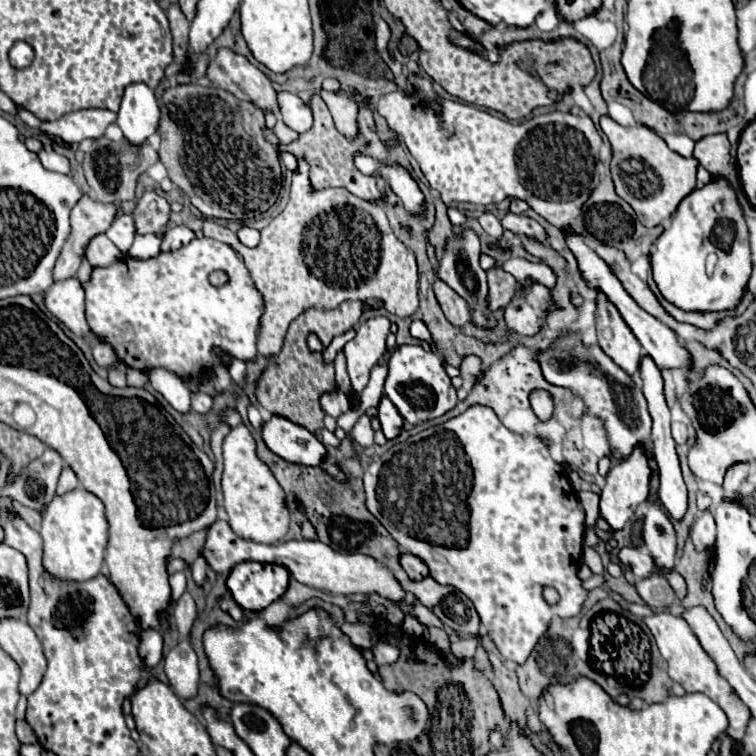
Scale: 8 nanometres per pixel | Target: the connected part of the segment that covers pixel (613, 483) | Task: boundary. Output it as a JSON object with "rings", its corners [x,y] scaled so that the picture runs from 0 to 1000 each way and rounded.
{"rings":[[[837,598],[837,603],[832,603],[832,608],[821,608],[816,611],[813,619],[806,622],[803,627],[803,640],[795,648],[795,685],[808,696],[811,704],[824,701],[824,696],[835,688],[835,683],[840,680],[843,669],[848,664],[853,664],[856,653],[858,653],[858,614],[853,608],[853,603],[848,603],[848,598]]]}

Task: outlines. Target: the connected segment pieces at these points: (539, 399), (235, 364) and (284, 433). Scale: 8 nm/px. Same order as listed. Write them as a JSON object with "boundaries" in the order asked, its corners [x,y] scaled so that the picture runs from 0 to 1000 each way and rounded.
{"boundaries":[[[[705,519],[705,545],[716,556],[724,556],[731,548],[731,532],[724,519]]],[[[310,474],[306,478],[304,484],[302,485],[302,491],[304,493],[304,497],[307,503],[317,512],[320,513],[325,504],[325,484],[321,478]]],[[[361,550],[348,561],[345,574],[356,595],[385,614],[422,616],[433,603],[430,587],[417,574],[382,558],[380,553]]]]}

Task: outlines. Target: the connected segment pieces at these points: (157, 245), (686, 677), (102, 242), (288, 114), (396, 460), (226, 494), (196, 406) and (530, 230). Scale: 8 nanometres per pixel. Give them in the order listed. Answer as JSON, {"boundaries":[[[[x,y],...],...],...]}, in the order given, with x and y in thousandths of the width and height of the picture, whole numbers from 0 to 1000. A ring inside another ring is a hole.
{"boundaries":[[[[179,310],[179,320],[171,328],[171,339],[176,341],[205,341],[213,333],[216,312],[210,310]]],[[[872,810],[872,812],[864,812],[864,815],[853,815],[851,823],[858,828],[864,844],[869,847],[874,868],[882,873],[885,894],[893,902],[898,902],[909,915],[927,915],[927,918],[938,921],[943,929],[948,929],[964,950],[962,974],[967,974],[971,980],[978,983],[983,978],[983,971],[985,971],[993,942],[991,942],[991,937],[985,937],[985,931],[980,931],[980,926],[975,923],[975,918],[970,915],[964,902],[954,899],[954,894],[948,894],[948,881],[935,868],[935,862],[927,857],[922,841],[917,841],[917,836],[906,825],[906,820],[885,812],[885,810]]],[[[128,310],[118,317],[118,323],[112,325],[112,339],[120,347],[120,352],[144,352],[149,349],[149,344],[163,341],[163,336],[139,310]]],[[[369,122],[366,132],[369,132],[369,140],[372,140],[372,156],[382,169],[388,169],[396,177],[411,172],[411,167],[414,167],[411,143],[403,140],[403,135],[393,124]]],[[[631,534],[631,537],[623,537],[618,545],[612,545],[610,550],[591,556],[591,558],[583,561],[583,563],[565,566],[565,569],[560,569],[560,571],[544,577],[544,579],[541,579],[538,585],[533,585],[533,587],[520,587],[517,595],[512,595],[507,603],[496,606],[496,608],[488,614],[488,619],[483,622],[483,627],[480,627],[480,646],[483,646],[483,653],[485,653],[483,669],[485,669],[485,675],[491,675],[491,677],[496,680],[496,685],[515,701],[515,706],[525,714],[525,720],[528,720],[536,730],[541,730],[541,733],[557,738],[557,741],[567,749],[570,765],[575,765],[581,772],[589,772],[589,770],[597,772],[599,778],[610,780],[610,783],[626,796],[626,802],[628,802],[628,807],[631,807],[631,812],[634,812],[634,817],[636,817],[636,825],[644,828],[647,844],[649,844],[652,852],[657,854],[660,865],[665,868],[665,873],[676,873],[676,876],[681,876],[681,878],[692,878],[692,876],[700,870],[700,865],[705,862],[705,857],[710,854],[713,844],[724,836],[724,831],[726,831],[726,825],[729,825],[731,807],[729,807],[729,802],[721,799],[721,794],[718,794],[718,788],[716,788],[718,775],[731,775],[731,778],[737,778],[737,783],[739,783],[739,788],[742,788],[742,794],[739,794],[737,802],[763,802],[763,804],[769,804],[769,802],[774,799],[774,794],[776,794],[776,780],[771,778],[771,770],[769,770],[769,765],[763,762],[766,746],[769,746],[769,743],[766,743],[766,738],[769,738],[766,733],[771,730],[774,677],[771,677],[771,672],[769,672],[769,667],[766,667],[763,651],[758,648],[758,643],[755,643],[755,638],[753,638],[753,632],[750,632],[747,627],[750,627],[750,624],[729,606],[724,590],[721,590],[716,582],[710,582],[708,577],[689,577],[689,574],[673,571],[673,569],[660,558],[660,553],[655,550],[655,545],[652,545],[649,540],[642,540],[642,537],[634,537],[634,534]]],[[[316,561],[303,571],[295,585],[295,669],[300,675],[300,688],[313,704],[313,709],[324,709],[327,714],[340,714],[345,720],[369,720],[372,712],[380,706],[382,696],[382,677],[377,672],[377,653],[361,627],[345,608],[337,603],[337,582],[324,561]]],[[[255,519],[255,542],[263,548],[276,548],[282,540],[282,526],[274,524],[271,519]]],[[[671,283],[665,291],[663,291],[665,302],[668,304],[676,304],[679,310],[684,312],[697,312],[702,317],[710,317],[710,320],[721,320],[724,317],[724,307],[721,302],[705,291],[705,288],[697,288],[697,286],[684,286],[684,283]]]]}

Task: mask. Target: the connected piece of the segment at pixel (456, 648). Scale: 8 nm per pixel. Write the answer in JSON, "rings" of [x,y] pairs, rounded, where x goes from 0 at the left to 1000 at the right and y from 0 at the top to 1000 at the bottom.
{"rings":[[[620,841],[597,851],[595,861],[607,872],[608,869],[624,870],[630,862],[630,856],[634,854],[636,854],[636,845]]]}

